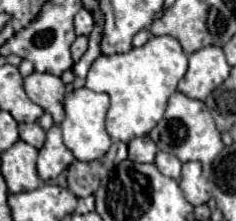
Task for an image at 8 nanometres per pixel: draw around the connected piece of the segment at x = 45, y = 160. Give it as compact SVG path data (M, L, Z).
M52 125L46 131L46 141L44 147L38 153L38 175L48 181L58 177L70 163L74 161L72 151L64 145L62 141L62 133L60 127Z

